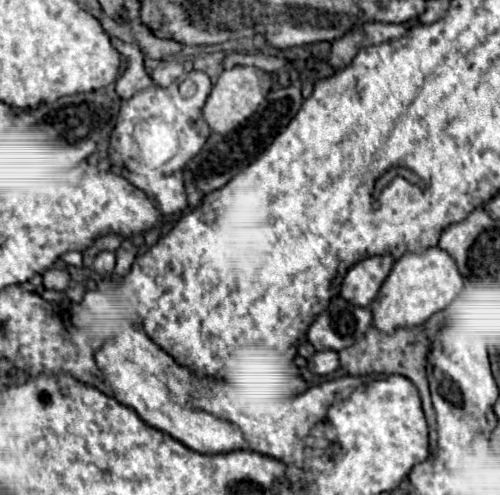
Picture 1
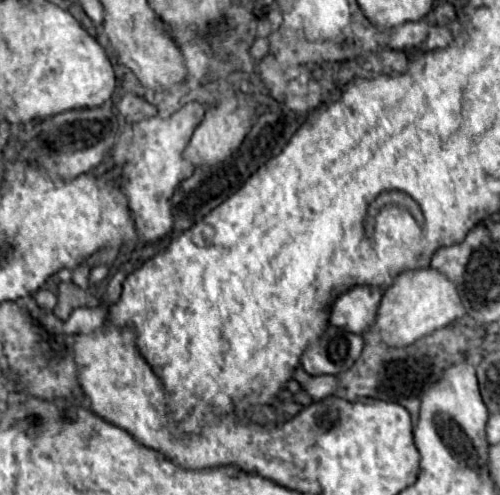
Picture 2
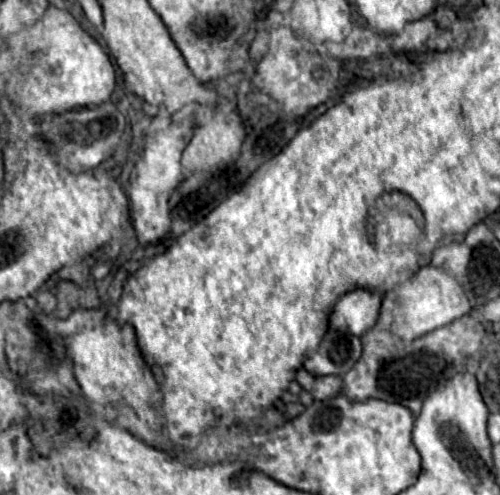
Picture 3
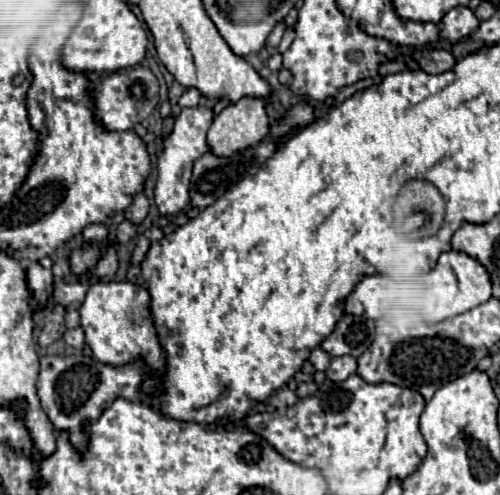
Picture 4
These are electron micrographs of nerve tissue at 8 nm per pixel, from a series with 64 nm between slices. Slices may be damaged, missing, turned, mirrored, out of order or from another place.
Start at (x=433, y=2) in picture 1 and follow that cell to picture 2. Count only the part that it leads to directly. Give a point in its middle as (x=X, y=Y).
(x=441, y=37)

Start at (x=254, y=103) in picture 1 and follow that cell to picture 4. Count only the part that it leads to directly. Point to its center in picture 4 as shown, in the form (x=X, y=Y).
(x=242, y=125)

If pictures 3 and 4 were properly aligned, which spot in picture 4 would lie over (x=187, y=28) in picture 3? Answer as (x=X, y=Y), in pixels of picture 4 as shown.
(x=223, y=0)

